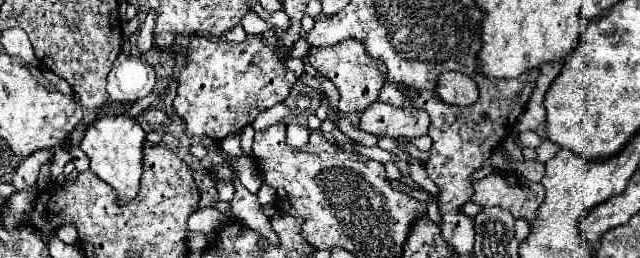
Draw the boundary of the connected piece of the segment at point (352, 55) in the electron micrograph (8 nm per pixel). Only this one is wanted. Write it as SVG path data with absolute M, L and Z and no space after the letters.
M346 39L334 47L320 47L320 49L310 49L310 63L314 65L316 71L326 75L340 91L340 103L338 109L342 113L362 113L366 107L370 107L378 95L380 89L384 87L386 79L386 69L380 67L378 57L370 57L366 53L366 47L360 41Z

